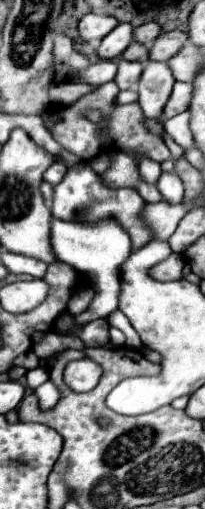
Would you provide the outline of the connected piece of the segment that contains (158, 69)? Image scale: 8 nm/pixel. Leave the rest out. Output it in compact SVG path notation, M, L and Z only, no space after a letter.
M148 63L138 85L140 107L146 117L160 117L164 103L168 101L174 87L172 71L168 63Z

